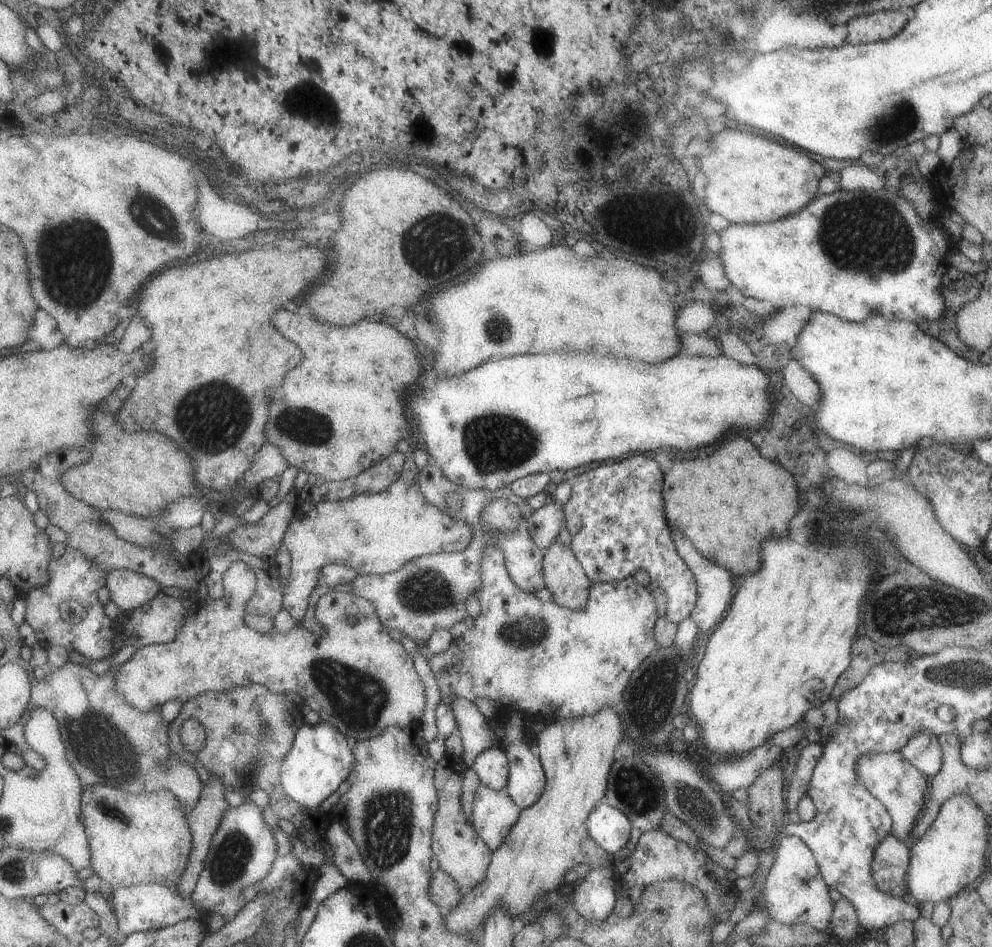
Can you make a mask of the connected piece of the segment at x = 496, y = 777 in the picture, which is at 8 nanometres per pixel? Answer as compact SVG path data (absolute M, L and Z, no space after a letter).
M500 746L482 750L473 761L473 772L480 784L491 790L506 788L508 779L508 760Z

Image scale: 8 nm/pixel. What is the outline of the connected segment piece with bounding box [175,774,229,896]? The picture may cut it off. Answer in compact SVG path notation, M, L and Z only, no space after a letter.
M208 774L209 782L201 786L201 794L199 794L199 800L197 804L193 806L193 812L185 815L185 820L187 826L189 826L189 832L191 832L191 852L189 852L189 860L187 860L187 868L183 870L179 882L175 885L177 892L183 896L189 896L195 883L197 882L199 873L203 870L203 863L205 862L205 857L207 856L207 851L209 850L209 844L211 844L211 839L217 826L219 826L219 820L223 816L223 812L229 808L227 800L225 800L224 787L221 782L217 780L217 776L213 774Z

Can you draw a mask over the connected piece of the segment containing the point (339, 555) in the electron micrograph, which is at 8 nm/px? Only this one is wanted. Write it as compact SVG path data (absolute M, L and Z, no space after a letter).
M407 456L406 461L403 463L403 468L401 469L399 478L396 478L395 482L393 482L389 488L385 488L385 490L381 490L381 492L376 492L375 494L361 493L357 494L357 496L353 496L353 498L347 498L347 500L336 500L329 502L324 500L320 500L319 502L311 502L311 496L308 496L306 498L306 502L301 502L299 506L296 506L297 501L295 498L295 510L293 510L293 518L287 526L287 530L284 532L281 544L282 550L290 556L291 572L291 574L289 574L289 580L287 580L287 584L281 587L283 590L283 608L287 610L293 620L299 622L303 618L307 604L309 602L311 591L317 585L317 574L319 574L320 568L323 568L323 566L326 564L337 563L342 564L343 566L348 566L349 568L353 568L353 570L357 572L358 575L384 575L399 569L400 566L403 566L404 562L407 562L412 558L419 558L419 556L434 555L437 553L459 552L460 550L465 550L465 548L467 548L471 538L471 530L469 530L469 526L467 526L465 522L457 520L457 518L451 518L451 516L447 516L445 512L441 512L441 510L439 510L435 505L432 505L430 502L427 502L425 498L423 498L423 495L421 492L419 492L419 486L417 486L418 474L419 470L415 466L414 460L411 458L411 456Z

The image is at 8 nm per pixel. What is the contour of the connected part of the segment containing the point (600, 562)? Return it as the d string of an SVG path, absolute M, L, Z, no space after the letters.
M631 454L619 462L597 465L571 478L571 496L563 505L563 514L571 537L571 552L591 583L615 582L629 577L637 570L643 570L649 576L650 582L659 584L667 598L665 618L671 624L677 624L672 644L677 649L677 657L683 660L691 654L692 641L698 632L690 618L697 600L696 582L674 547L670 526L663 510L662 475L659 464L653 459L653 455L648 454Z

